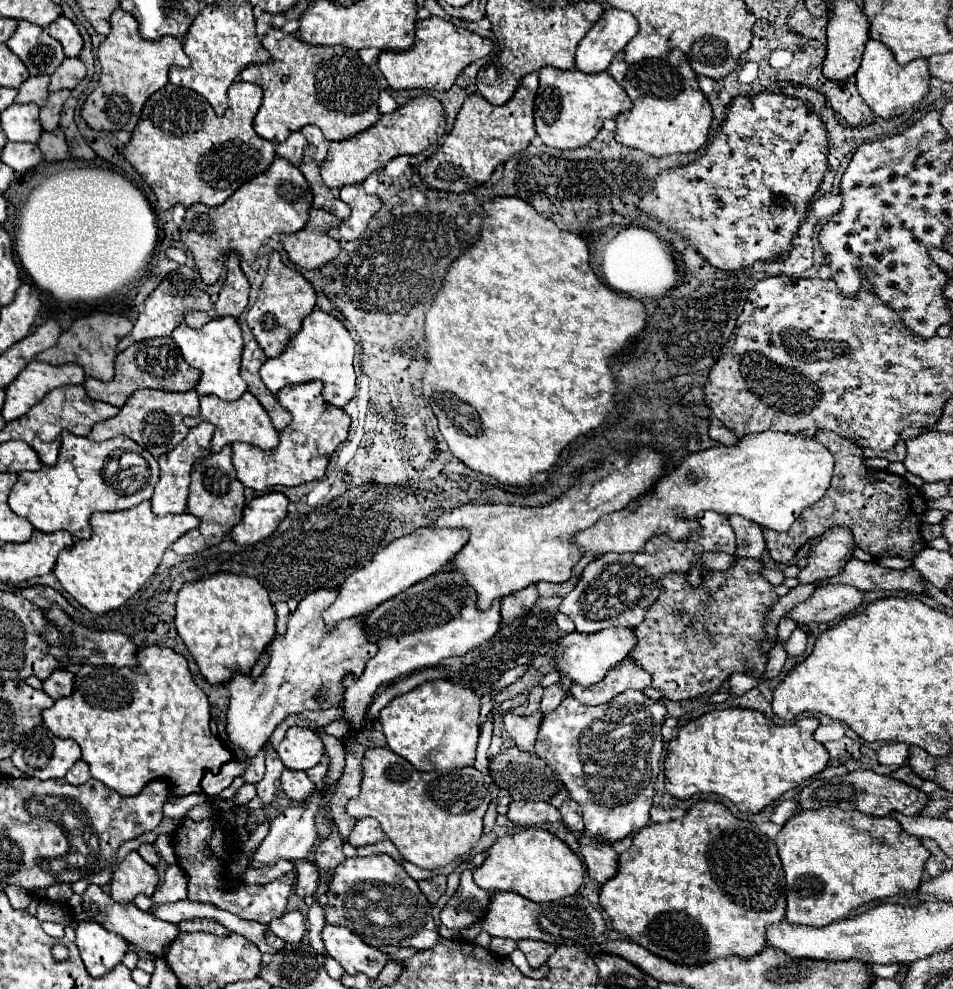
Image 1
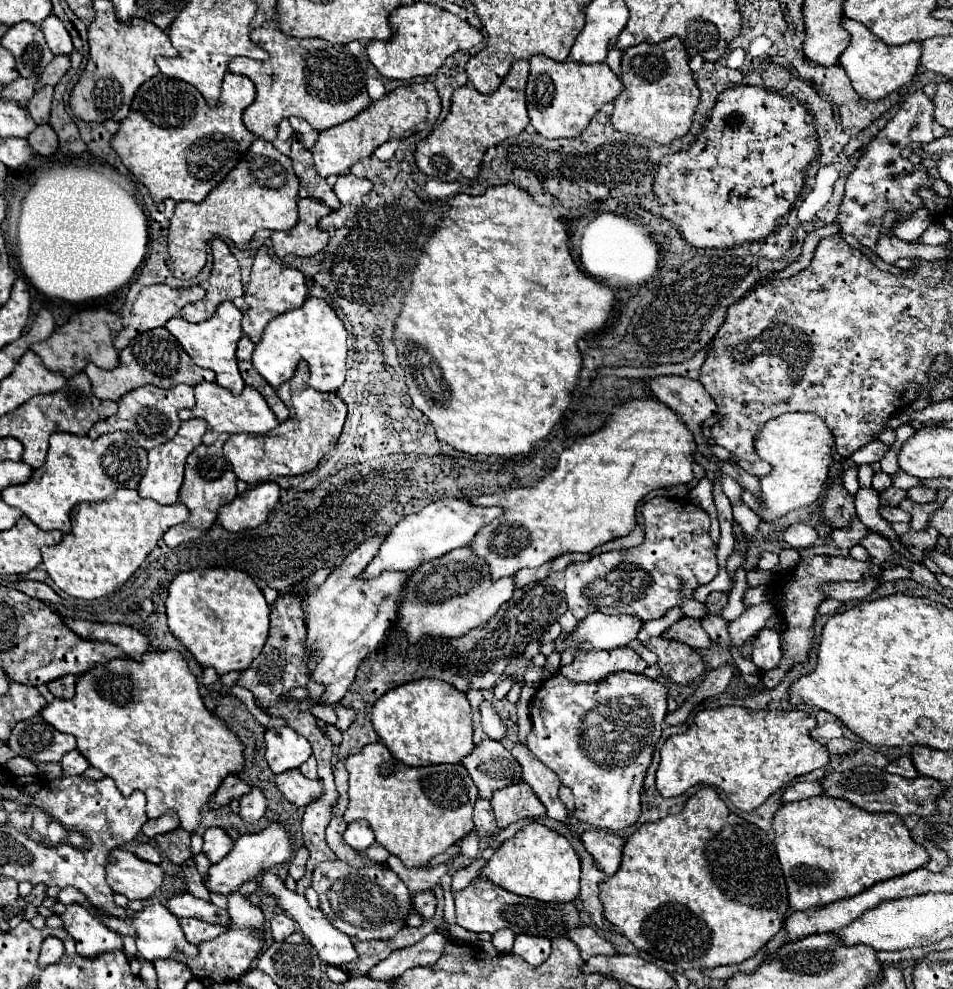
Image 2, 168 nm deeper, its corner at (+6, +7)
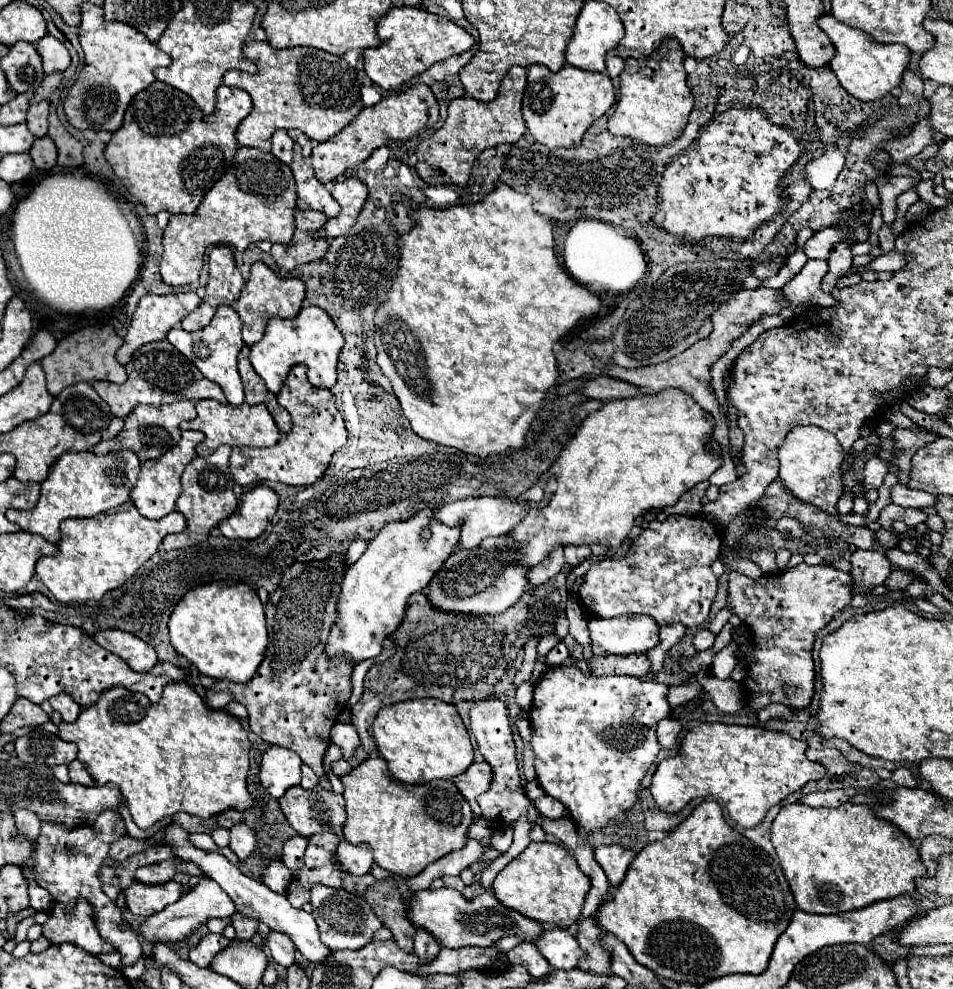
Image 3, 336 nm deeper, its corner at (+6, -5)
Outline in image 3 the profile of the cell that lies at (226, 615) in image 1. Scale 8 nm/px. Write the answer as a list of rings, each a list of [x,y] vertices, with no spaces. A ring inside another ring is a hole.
[[[212,582],[208,585],[200,585],[196,589],[190,589],[180,599],[176,609],[172,611],[168,629],[170,629],[170,641],[172,641],[174,649],[180,655],[184,655],[188,661],[192,661],[200,673],[214,677],[214,679],[228,679],[232,683],[248,683],[254,677],[258,665],[264,659],[264,651],[268,645],[264,605],[260,603],[254,589],[250,589],[248,585],[240,582],[230,586]]]

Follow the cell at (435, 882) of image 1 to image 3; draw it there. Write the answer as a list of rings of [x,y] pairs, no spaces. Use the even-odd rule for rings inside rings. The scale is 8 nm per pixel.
[[[424,929],[416,931],[416,939],[414,939],[414,953],[418,955],[420,961],[432,961],[440,951],[440,945],[430,937],[430,933],[426,933]]]

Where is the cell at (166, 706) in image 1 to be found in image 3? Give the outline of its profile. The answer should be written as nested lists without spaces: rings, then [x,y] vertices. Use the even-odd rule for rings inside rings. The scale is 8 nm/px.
[[[170,683],[164,689],[160,703],[150,703],[146,695],[132,693],[124,687],[102,693],[96,705],[82,709],[74,723],[58,725],[60,739],[78,745],[78,759],[92,775],[96,785],[116,783],[128,803],[130,815],[140,829],[150,829],[158,819],[172,817],[180,811],[210,819],[228,809],[246,811],[252,807],[252,797],[246,789],[250,741],[240,721],[222,711],[212,711],[188,683]]]

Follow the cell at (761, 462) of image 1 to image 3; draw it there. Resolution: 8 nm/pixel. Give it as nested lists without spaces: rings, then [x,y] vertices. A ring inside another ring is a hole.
[[[794,427],[784,445],[778,449],[780,459],[780,479],[786,483],[786,487],[804,503],[816,505],[818,509],[834,515],[842,522],[854,526],[867,526],[866,518],[859,514],[841,515],[836,511],[836,503],[840,495],[844,493],[842,483],[842,471],[840,465],[844,463],[844,451],[838,439],[820,427]]]

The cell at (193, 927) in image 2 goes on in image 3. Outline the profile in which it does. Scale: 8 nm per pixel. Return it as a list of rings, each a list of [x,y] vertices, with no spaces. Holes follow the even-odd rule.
[[[206,935],[200,943],[198,943],[198,947],[194,947],[194,949],[190,949],[190,961],[192,963],[196,963],[198,967],[208,967],[210,963],[212,963],[212,959],[216,957],[216,953],[218,951],[222,951],[222,949],[226,949],[228,947],[228,939],[226,937],[222,937],[222,935]]]

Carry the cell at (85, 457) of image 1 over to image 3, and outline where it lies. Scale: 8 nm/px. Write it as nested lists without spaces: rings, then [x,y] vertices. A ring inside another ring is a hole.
[[[92,451],[86,453],[64,453],[50,469],[48,479],[42,483],[40,501],[34,511],[10,509],[6,513],[8,521],[20,525],[22,531],[42,535],[50,543],[58,545],[60,529],[58,525],[70,517],[96,517],[112,507],[130,501],[130,489],[140,473],[140,461],[132,451],[114,451],[110,455],[98,457]]]

